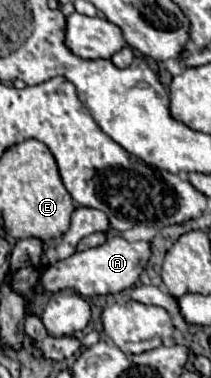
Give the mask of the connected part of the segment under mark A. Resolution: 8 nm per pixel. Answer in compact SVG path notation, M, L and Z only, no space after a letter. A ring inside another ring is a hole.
M114 236L114 238L106 240L102 246L96 246L96 248L84 250L84 252L76 252L70 258L44 268L38 278L38 286L48 294L62 292L62 290L74 290L80 296L116 294L116 292L122 292L122 290L134 286L134 282L138 280L148 258L150 258L148 242L128 242L122 236Z

